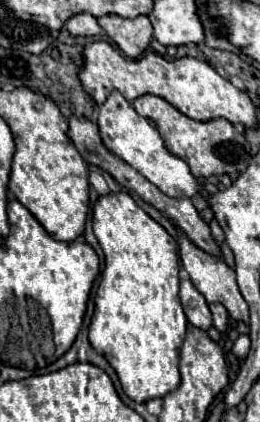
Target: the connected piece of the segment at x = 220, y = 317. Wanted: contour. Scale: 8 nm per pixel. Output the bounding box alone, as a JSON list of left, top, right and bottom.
[210,304,228,332]

